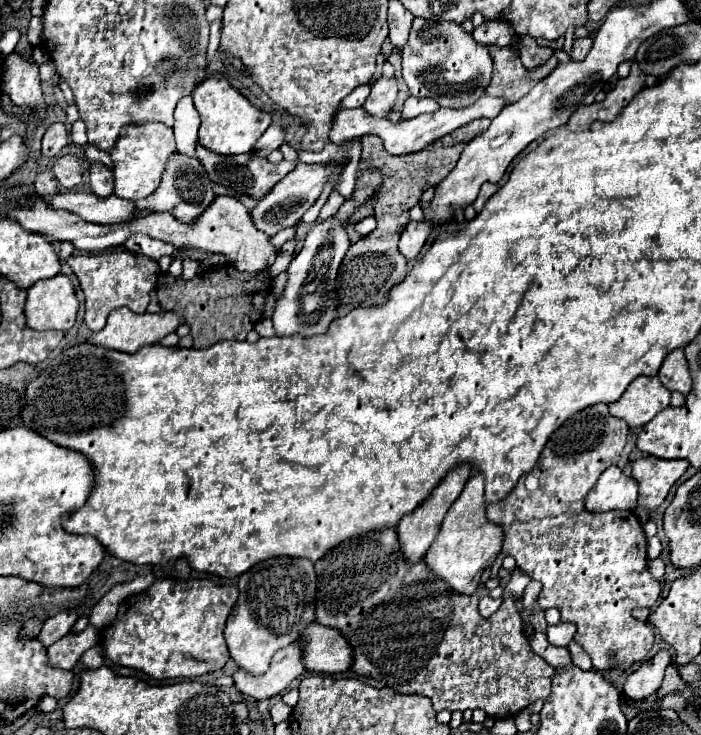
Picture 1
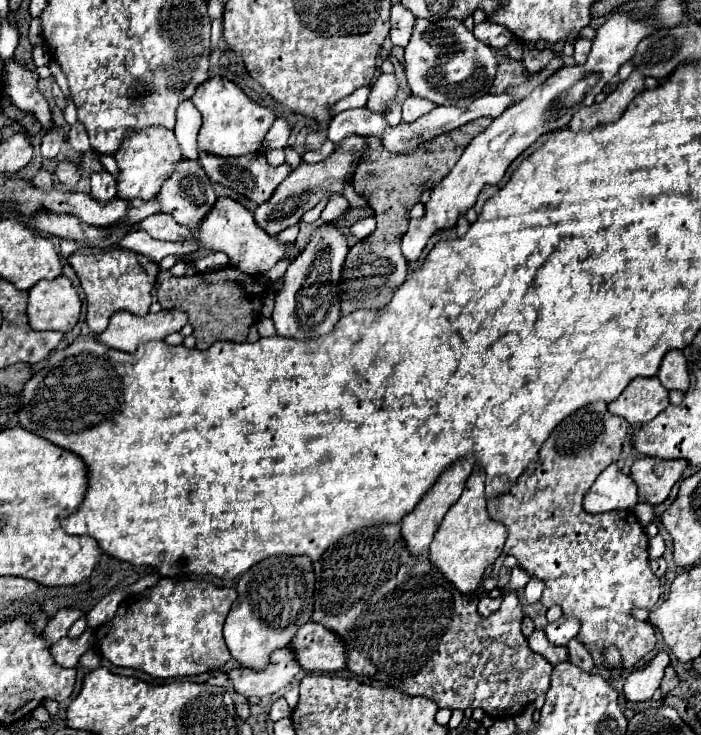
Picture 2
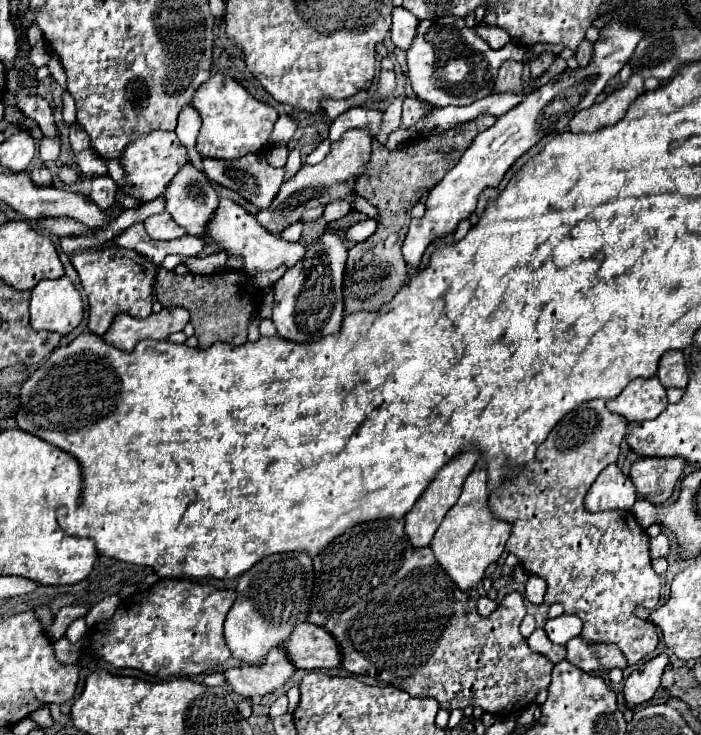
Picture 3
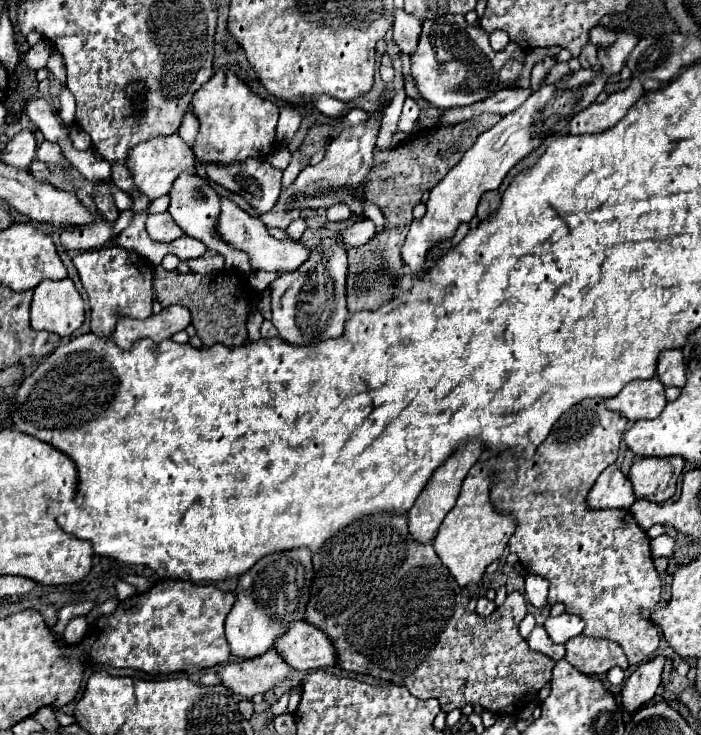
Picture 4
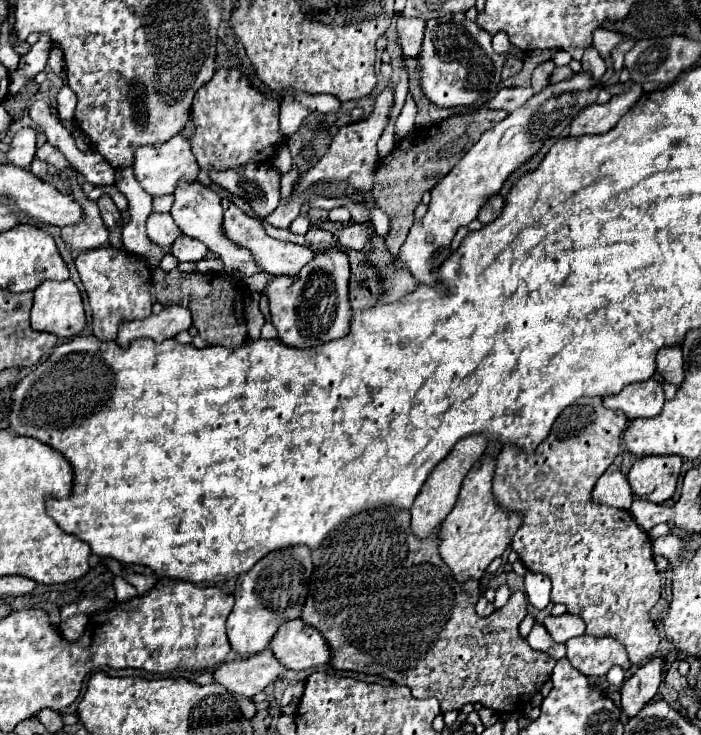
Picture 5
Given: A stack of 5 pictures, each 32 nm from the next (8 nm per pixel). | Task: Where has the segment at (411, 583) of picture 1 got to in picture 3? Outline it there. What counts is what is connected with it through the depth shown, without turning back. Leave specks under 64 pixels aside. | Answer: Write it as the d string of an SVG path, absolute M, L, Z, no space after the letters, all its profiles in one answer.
M404 518L374 520L368 524L358 524L356 528L350 528L348 532L344 532L336 540L332 540L332 544L328 544L328 548L324 548L324 552L314 558L314 574L316 574L316 580L314 580L314 588L312 588L312 604L310 604L310 612L308 612L308 622L322 626L326 632L330 632L334 636L336 644L340 644L342 668L346 668L348 672L368 674L380 682L398 686L416 698L436 698L440 702L440 708L444 708L448 712L454 708L464 710L466 706L472 706L472 708L480 706L484 712L490 712L494 716L520 714L528 706L528 702L534 702L536 694L542 688L548 688L548 684L550 684L550 674L552 674L554 664L546 656L532 652L526 644L526 638L518 630L522 618L526 616L526 606L524 606L522 594L510 592L502 600L502 604L496 608L496 612L492 612L492 616L482 618L476 612L476 600L472 596L472 590L460 592L460 588L456 588L456 584L450 580L450 576L436 564L436 558L432 558L432 548L430 546L428 548L412 548L412 544L408 544L408 536L404 532Z

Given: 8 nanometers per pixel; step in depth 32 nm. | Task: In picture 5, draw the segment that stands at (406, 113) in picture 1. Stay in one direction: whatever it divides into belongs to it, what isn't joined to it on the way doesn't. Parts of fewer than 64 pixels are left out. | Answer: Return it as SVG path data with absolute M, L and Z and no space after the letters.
M408 94L408 96L406 96L406 102L404 102L404 106L402 106L402 112L400 112L400 116L396 118L394 134L396 134L398 138L408 136L408 134L414 130L414 118L416 118L416 104L414 104L414 98Z

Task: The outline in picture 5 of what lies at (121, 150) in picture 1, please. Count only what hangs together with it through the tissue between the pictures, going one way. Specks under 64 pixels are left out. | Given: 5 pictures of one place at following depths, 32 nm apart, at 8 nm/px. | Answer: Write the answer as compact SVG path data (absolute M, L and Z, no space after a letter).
M174 136L170 138L166 144L162 146L142 146L136 150L134 156L134 174L138 178L138 182L142 184L142 188L146 192L150 192L152 196L162 196L162 194L172 194L176 190L176 184L182 182L182 178L186 182L196 182L198 180L198 164L196 158L190 150L190 142L184 136Z

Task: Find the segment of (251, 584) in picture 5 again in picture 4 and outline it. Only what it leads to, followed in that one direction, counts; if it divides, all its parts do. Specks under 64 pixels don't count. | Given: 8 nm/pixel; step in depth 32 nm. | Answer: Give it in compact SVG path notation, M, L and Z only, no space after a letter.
M296 548L264 556L238 578L236 602L226 618L226 638L234 656L248 660L264 654L290 622L304 618L312 574L308 548Z

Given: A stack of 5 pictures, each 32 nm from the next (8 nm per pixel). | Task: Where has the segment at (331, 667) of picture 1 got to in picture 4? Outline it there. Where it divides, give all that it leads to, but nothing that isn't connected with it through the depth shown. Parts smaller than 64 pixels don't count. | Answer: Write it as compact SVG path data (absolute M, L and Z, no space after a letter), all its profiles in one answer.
M298 620L288 626L288 632L274 644L282 660L292 670L314 670L336 664L336 652L328 636L312 624Z

